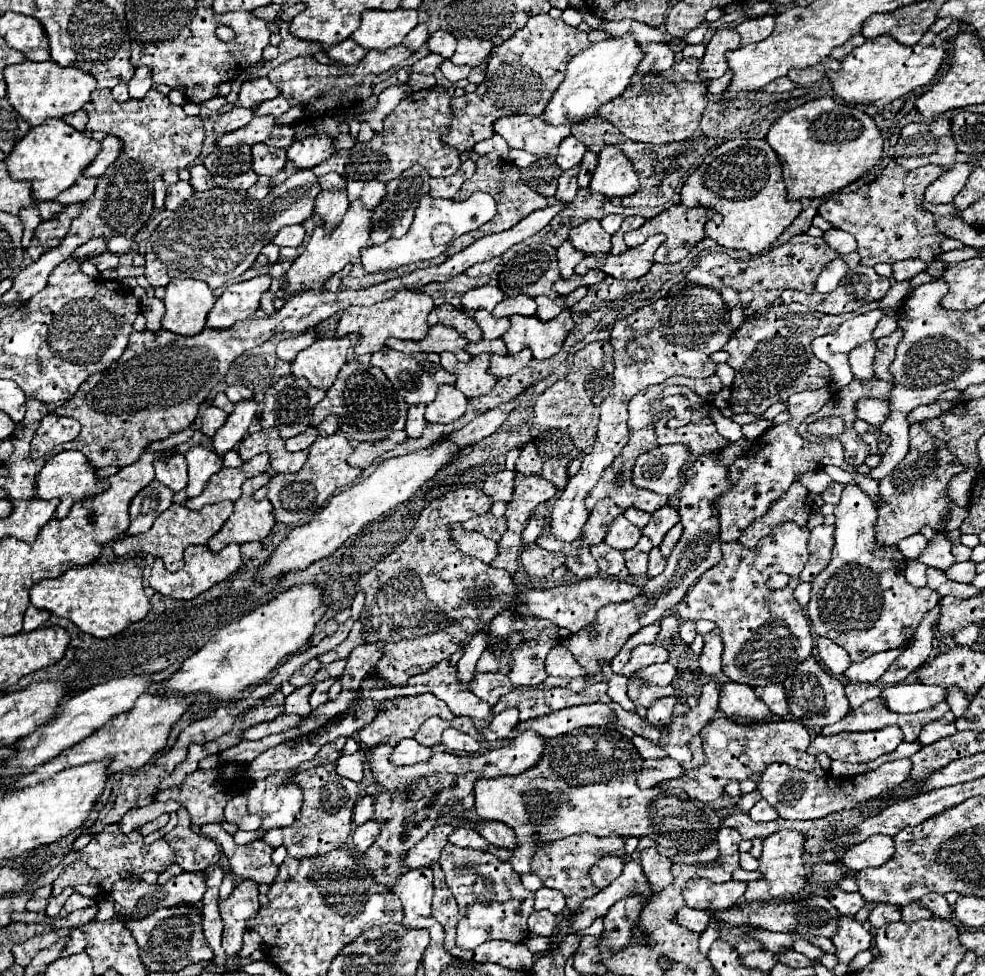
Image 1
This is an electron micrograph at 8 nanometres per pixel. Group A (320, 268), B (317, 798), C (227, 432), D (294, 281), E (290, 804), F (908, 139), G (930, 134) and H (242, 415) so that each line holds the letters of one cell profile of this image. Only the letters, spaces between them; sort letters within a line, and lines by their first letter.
A D
B
C H
E
F G

